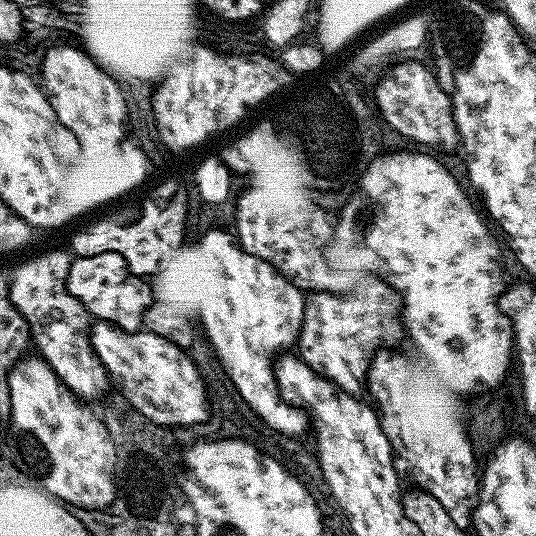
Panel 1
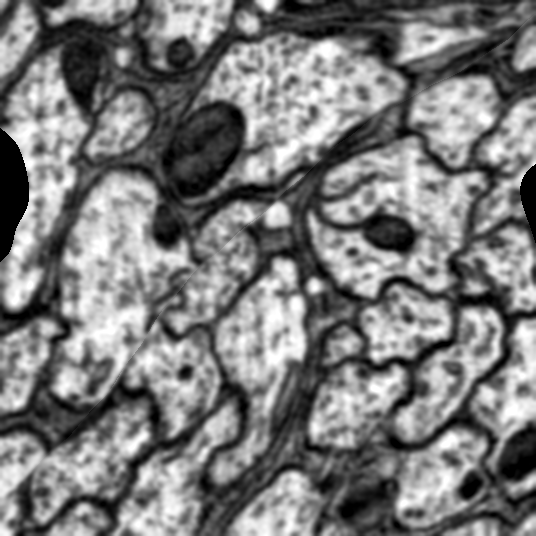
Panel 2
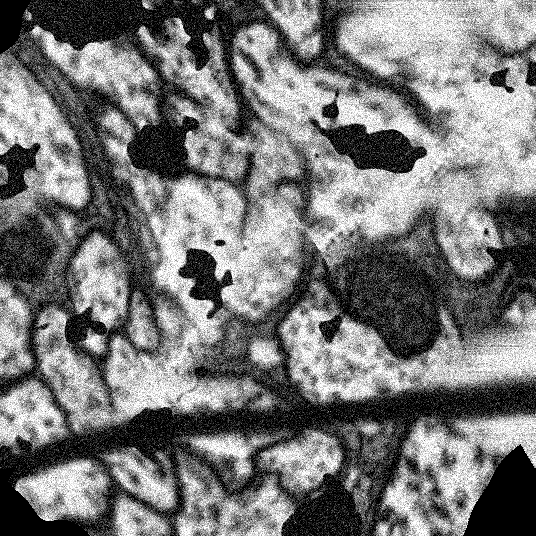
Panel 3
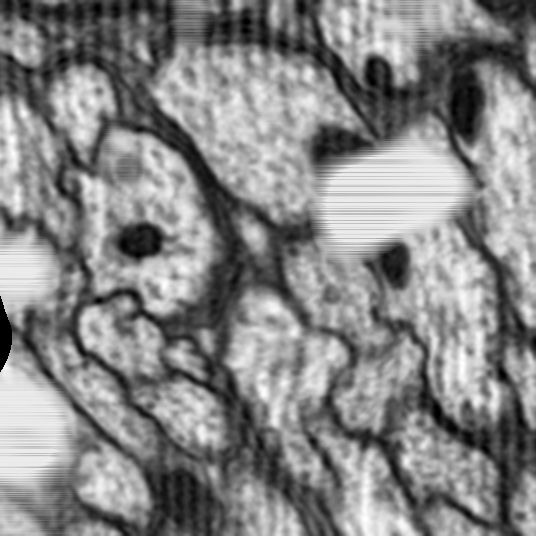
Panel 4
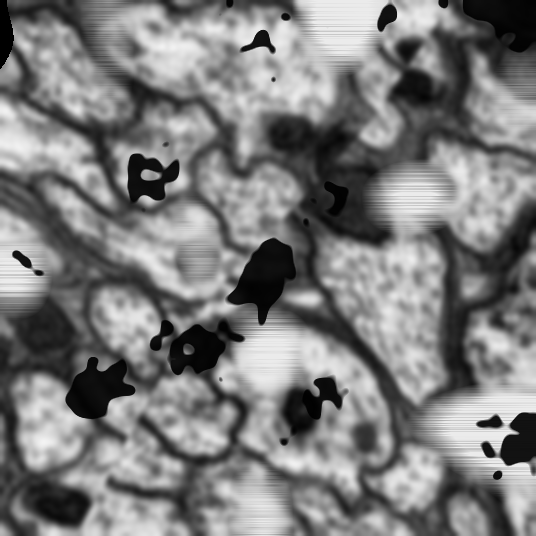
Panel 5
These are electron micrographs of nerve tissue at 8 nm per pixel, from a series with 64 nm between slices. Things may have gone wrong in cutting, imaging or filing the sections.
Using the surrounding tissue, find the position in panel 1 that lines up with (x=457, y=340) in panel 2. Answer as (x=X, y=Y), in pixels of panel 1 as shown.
(x=63, y=290)

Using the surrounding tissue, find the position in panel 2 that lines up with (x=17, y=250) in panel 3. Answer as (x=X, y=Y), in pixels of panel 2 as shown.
(x=360, y=515)

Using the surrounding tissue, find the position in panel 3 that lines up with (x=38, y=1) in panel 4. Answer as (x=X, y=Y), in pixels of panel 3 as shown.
(x=375, y=523)

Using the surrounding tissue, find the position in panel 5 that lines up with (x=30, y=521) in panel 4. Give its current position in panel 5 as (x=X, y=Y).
(x=5, y=525)

